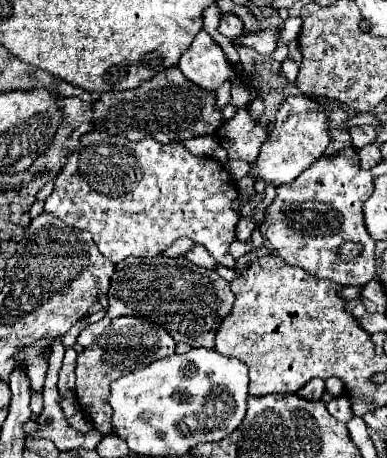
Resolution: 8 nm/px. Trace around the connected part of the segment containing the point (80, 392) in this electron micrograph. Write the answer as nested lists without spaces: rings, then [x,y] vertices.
[[[118,317],[96,337],[96,341],[78,355],[76,397],[80,409],[90,415],[94,429],[102,435],[112,433],[112,407],[108,405],[110,383],[136,369],[144,369],[152,361],[174,355],[174,339],[160,327],[138,317]]]

